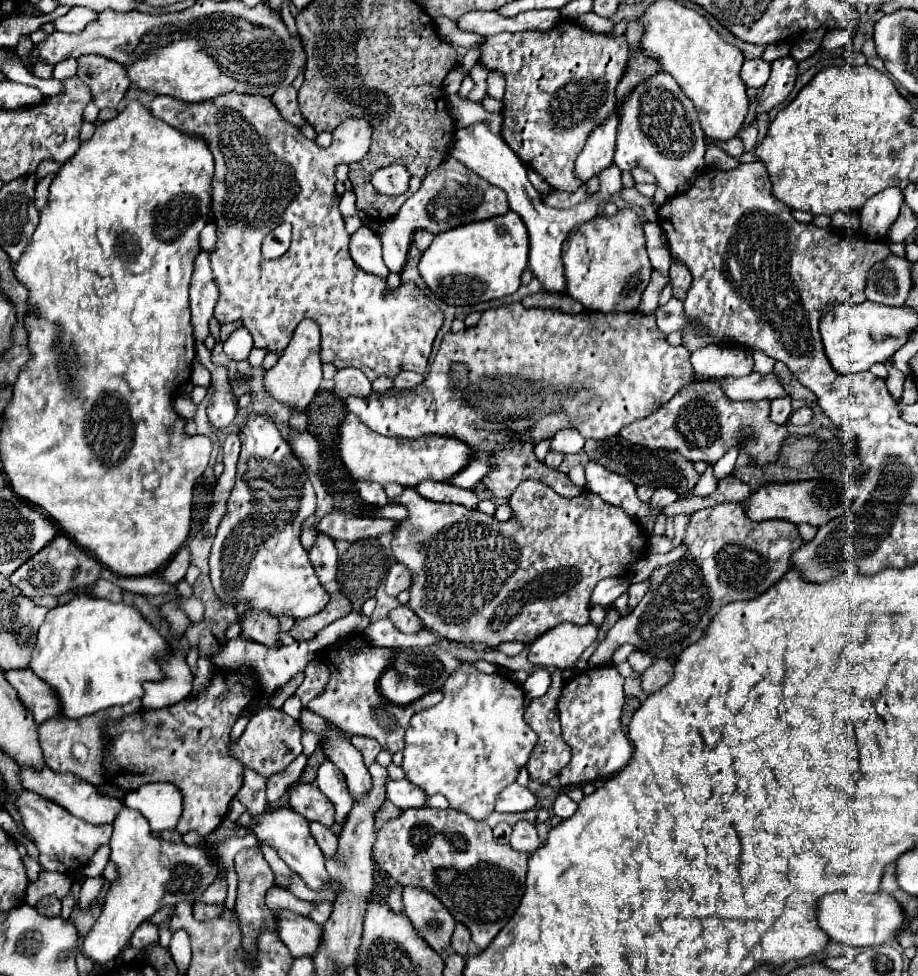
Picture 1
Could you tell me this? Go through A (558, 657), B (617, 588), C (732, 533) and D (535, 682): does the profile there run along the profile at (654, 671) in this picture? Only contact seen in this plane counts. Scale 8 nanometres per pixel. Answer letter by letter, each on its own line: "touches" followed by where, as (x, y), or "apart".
A: apart
B: apart
C: touches (662, 658)
D: apart

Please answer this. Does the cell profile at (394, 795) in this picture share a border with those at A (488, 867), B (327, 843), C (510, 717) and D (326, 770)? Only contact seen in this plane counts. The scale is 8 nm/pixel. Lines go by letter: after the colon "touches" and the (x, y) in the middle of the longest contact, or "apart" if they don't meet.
A: touches (414, 808)
B: apart
C: touches (417, 786)
D: apart

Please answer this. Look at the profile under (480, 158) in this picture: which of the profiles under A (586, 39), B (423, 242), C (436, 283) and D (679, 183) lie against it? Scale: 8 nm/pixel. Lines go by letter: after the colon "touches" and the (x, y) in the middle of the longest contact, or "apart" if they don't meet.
A: touches (514, 151)
B: apart
C: touches (527, 231)
D: touches (618, 167)

